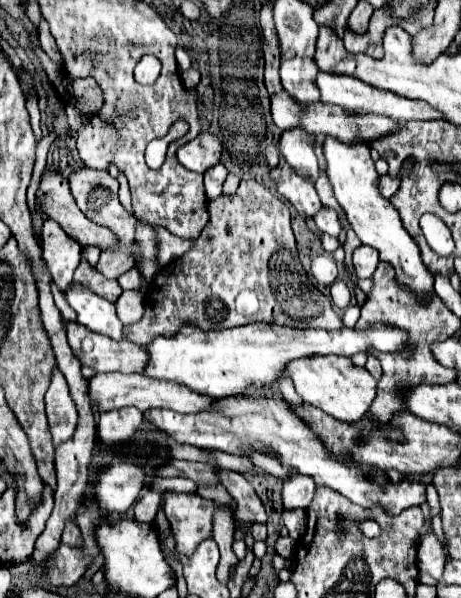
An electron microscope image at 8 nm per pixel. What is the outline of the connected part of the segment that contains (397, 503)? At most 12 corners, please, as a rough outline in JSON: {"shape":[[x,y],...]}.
{"shape":[[280,393],[218,399],[216,415],[146,411],[174,441],[242,455],[270,447],[286,467],[390,515],[426,487],[376,487],[330,459]]}

